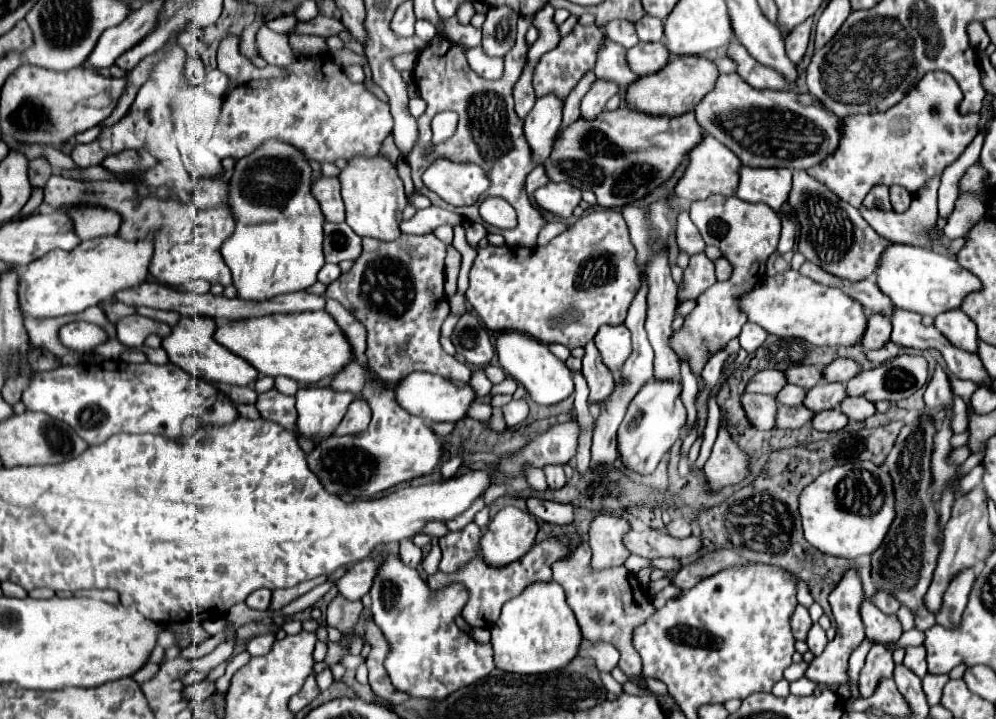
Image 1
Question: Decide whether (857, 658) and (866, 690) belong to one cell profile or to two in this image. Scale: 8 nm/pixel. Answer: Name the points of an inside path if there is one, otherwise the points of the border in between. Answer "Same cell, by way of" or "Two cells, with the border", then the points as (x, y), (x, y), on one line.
Two cells, with the border (858, 687), (860, 673), (863, 669), (867, 654), (874, 645)

